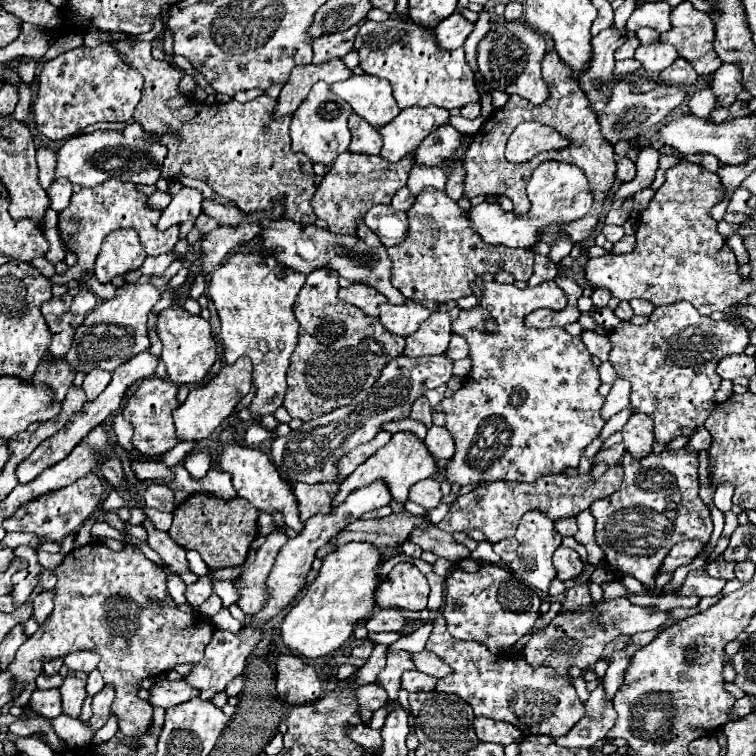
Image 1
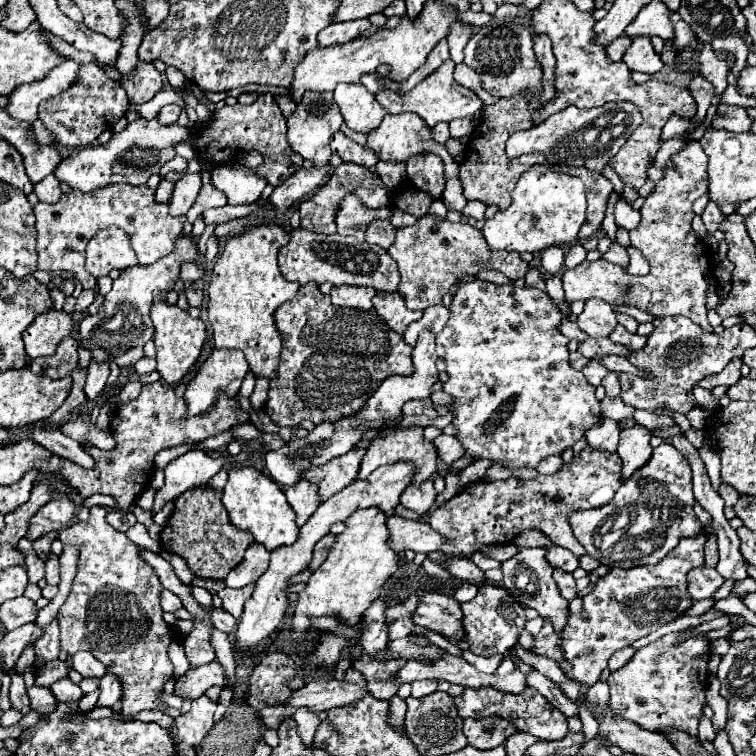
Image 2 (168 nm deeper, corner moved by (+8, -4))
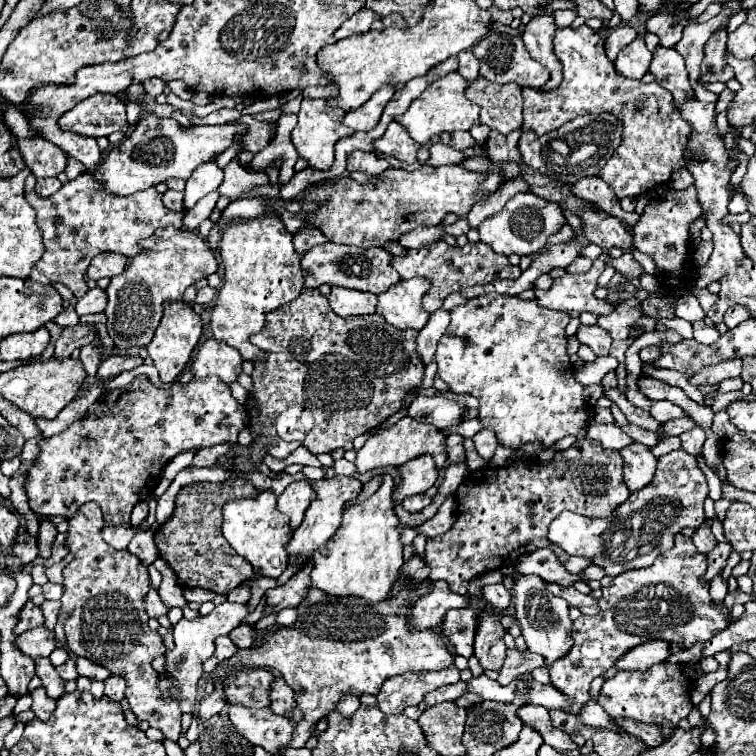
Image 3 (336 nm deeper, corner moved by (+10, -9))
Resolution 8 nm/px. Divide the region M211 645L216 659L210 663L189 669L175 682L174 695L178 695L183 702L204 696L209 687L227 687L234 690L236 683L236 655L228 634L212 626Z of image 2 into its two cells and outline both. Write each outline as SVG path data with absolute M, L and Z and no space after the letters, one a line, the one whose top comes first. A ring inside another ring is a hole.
M212 626L211 628L211 645L214 648L216 654L215 661L221 663L221 667L224 669L225 677L227 679L227 685L225 687L234 690L234 684L236 683L236 655L232 643L228 638L228 634L220 631L220 629Z
M214 660L203 667L189 669L175 684L174 695L178 695L183 702L190 702L204 696L209 687L224 688L227 679L221 663Z

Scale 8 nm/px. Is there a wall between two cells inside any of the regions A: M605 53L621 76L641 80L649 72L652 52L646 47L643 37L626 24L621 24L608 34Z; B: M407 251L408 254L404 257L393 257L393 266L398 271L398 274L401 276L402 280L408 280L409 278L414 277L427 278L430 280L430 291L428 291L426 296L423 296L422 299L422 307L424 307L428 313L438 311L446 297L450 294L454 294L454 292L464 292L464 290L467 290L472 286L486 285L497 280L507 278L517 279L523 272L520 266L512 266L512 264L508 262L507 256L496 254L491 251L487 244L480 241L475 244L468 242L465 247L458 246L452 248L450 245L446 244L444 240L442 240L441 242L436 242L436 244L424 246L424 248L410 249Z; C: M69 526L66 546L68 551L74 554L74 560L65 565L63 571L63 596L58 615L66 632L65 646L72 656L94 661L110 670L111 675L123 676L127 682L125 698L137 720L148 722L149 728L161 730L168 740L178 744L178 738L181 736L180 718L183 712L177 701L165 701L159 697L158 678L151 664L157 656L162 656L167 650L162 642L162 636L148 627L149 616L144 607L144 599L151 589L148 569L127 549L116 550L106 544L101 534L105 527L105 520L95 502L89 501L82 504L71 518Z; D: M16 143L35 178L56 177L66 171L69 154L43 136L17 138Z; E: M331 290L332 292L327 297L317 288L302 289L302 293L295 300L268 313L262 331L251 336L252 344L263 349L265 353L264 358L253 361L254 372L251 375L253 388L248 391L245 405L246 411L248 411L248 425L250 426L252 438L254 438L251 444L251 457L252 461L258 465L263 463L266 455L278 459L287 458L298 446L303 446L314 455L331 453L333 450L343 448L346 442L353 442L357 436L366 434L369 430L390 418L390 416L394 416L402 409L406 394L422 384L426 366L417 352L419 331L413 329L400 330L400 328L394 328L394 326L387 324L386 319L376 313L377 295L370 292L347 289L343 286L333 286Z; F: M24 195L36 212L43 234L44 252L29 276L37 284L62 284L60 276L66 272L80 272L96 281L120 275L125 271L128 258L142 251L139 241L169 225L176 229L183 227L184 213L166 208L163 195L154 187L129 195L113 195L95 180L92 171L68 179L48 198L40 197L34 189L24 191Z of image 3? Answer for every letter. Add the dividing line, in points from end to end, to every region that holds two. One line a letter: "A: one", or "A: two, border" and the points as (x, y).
A: two, border (637, 37), (630, 41), (612, 60)
B: one
C: one
D: one
E: two, border (328, 297), (329, 307), (342, 317), (375, 313)
F: two, border (128, 257), (113, 251), (100, 252), (90, 261), (84, 273), (85, 275)

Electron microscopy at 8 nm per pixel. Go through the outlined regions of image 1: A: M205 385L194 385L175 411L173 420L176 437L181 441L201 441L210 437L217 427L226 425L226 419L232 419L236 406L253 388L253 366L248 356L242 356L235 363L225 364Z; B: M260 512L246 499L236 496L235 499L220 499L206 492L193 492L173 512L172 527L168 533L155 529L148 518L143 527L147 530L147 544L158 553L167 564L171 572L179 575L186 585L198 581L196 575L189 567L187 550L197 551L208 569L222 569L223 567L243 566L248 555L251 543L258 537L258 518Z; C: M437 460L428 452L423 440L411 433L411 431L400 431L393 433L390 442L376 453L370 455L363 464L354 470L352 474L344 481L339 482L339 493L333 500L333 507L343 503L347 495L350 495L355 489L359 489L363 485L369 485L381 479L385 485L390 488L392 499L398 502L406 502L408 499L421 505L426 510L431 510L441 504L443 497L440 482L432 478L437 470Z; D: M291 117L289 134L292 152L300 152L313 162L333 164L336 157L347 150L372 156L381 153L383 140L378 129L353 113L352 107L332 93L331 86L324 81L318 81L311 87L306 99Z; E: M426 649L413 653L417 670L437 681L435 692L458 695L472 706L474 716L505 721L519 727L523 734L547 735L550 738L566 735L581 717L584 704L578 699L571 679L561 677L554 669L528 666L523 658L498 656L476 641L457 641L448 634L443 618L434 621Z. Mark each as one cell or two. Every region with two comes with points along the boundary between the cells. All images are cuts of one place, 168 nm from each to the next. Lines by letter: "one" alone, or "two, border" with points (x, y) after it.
A: one
B: two, border (168, 532), (169, 536), (186, 550)
C: two, border (431, 478), (427, 477), (416, 482), (408, 491), (409, 498)
D: two, border (352, 112), (347, 118), (346, 124), (350, 133), (348, 149)
E: two, border (426, 650), (437, 654), (452, 670), (448, 676), (439, 680)

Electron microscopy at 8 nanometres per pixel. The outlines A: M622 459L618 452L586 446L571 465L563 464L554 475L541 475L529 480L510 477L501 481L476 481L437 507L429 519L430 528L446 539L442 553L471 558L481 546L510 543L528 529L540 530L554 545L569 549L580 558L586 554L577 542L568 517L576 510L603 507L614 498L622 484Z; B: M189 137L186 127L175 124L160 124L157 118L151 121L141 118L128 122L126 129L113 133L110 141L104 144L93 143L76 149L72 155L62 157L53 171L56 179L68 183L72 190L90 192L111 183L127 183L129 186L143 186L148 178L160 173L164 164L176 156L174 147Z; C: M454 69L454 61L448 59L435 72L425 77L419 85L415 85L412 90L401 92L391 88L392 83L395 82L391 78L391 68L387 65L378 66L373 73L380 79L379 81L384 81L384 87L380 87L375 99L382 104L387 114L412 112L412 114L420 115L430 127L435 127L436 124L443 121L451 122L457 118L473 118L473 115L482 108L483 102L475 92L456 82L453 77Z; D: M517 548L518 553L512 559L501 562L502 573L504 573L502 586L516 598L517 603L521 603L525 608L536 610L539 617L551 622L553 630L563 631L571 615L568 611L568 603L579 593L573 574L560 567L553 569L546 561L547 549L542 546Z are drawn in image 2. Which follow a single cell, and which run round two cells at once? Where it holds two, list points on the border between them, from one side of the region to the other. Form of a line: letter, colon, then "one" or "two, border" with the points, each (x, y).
A: one
B: one
C: one
D: two, border (553, 569), (552, 577), (559, 592), (568, 602)

